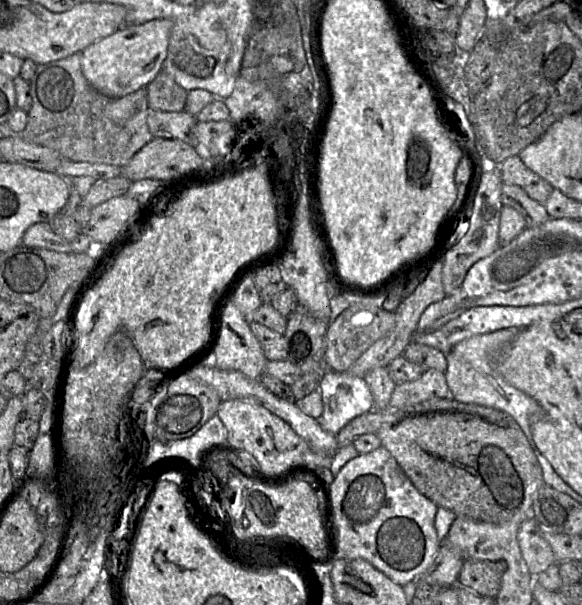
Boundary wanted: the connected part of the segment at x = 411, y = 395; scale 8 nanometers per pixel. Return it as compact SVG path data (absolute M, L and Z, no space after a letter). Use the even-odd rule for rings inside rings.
M429 369L424 370L415 381L397 384L393 390L389 406L403 408L432 398L447 398L449 388L444 373Z

